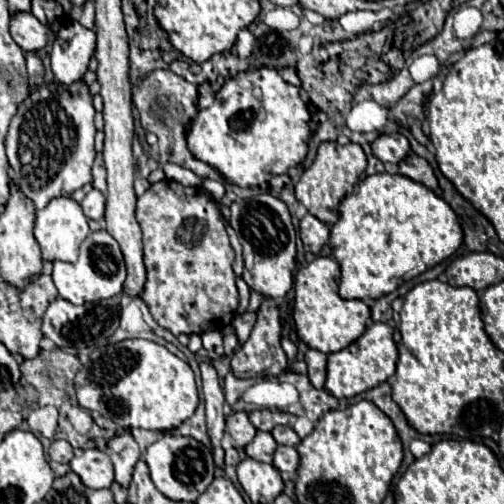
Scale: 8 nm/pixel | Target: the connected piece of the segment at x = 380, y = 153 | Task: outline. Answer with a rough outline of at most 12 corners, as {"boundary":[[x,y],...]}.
{"boundary":[[381,134],[373,154],[399,164],[411,152],[403,134]]}

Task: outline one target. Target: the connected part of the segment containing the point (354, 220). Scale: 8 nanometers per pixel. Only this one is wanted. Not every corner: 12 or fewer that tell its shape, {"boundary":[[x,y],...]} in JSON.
{"boundary":[[401,174],[341,202],[339,294],[381,298],[463,244],[453,208]]}

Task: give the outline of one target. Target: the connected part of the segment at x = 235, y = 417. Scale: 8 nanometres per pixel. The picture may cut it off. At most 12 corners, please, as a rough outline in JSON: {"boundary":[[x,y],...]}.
{"boundary":[[245,412],[227,416],[237,450],[243,450],[257,434]]}

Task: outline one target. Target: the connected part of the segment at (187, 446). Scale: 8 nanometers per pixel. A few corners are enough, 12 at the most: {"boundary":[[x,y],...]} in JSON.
{"boundary":[[165,434],[147,446],[157,490],[195,502],[215,476],[211,448]]}

